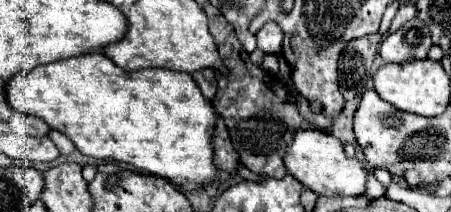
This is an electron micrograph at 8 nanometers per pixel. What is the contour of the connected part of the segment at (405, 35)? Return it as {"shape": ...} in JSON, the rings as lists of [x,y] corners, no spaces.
{"shape":[[[412,18],[400,30],[388,34],[382,40],[380,58],[384,62],[396,62],[396,64],[418,60],[418,58],[426,58],[430,46],[432,40],[428,26],[420,18]]]}

